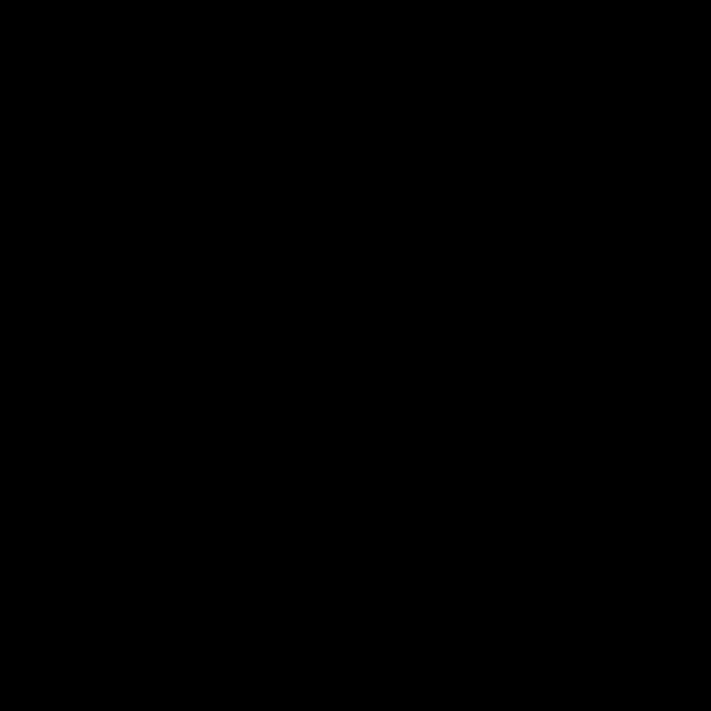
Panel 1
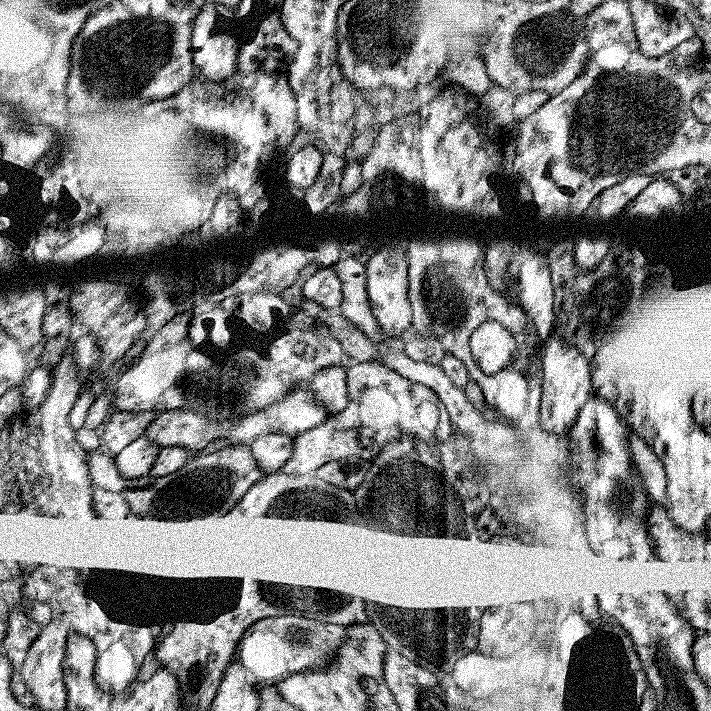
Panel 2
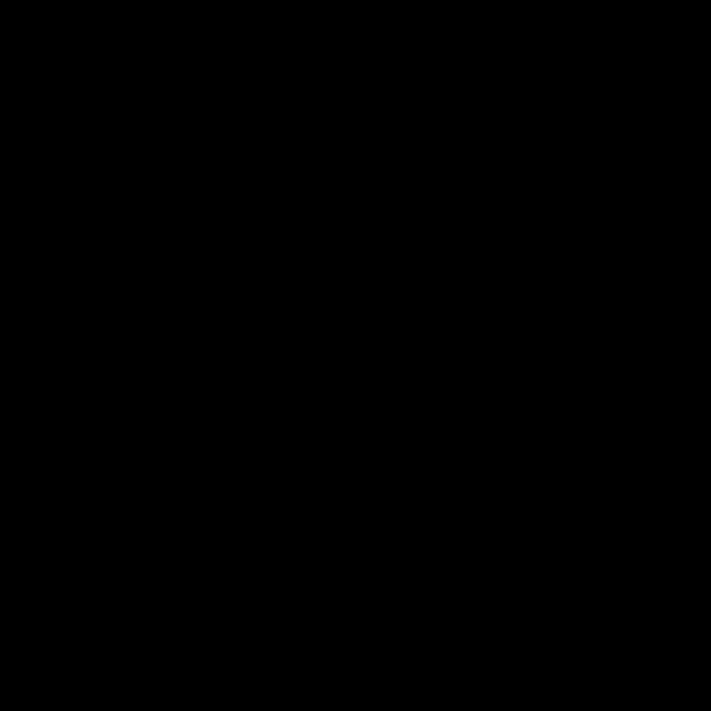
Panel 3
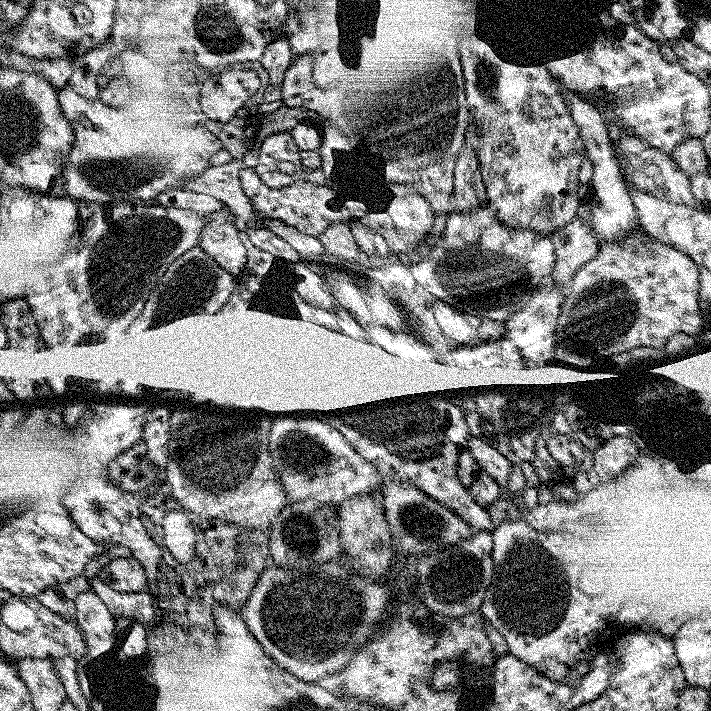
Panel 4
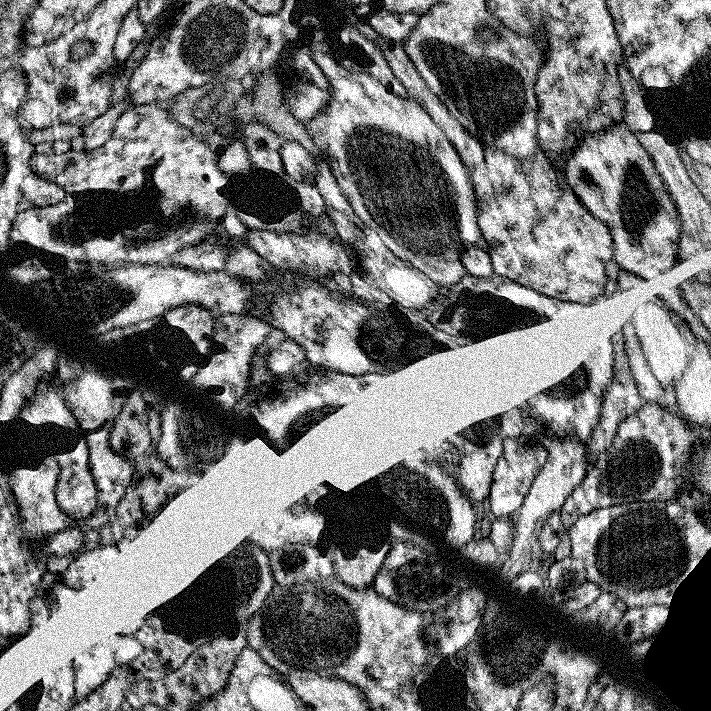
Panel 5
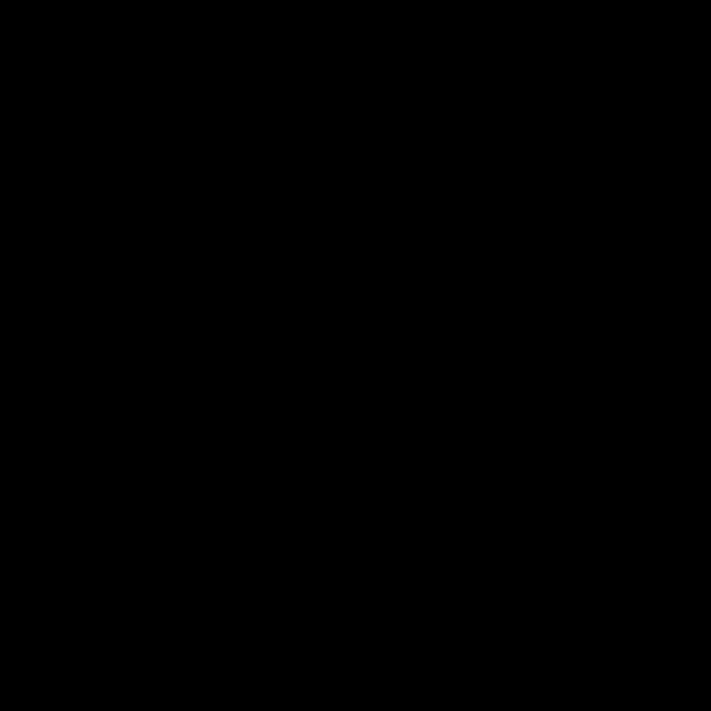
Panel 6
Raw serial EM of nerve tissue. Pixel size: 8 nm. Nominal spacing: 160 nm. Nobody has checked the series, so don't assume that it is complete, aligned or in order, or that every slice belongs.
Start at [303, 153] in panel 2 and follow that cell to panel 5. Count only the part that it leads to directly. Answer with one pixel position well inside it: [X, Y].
[297, 163]

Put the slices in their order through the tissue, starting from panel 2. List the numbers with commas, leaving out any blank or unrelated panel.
2, 5, 4

